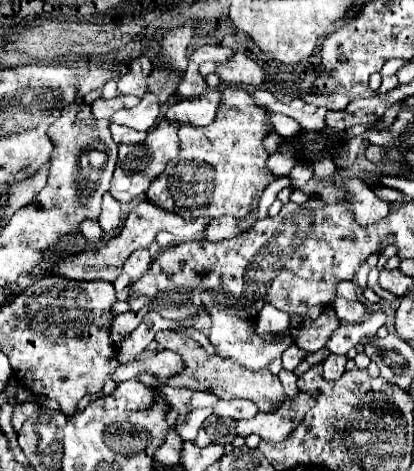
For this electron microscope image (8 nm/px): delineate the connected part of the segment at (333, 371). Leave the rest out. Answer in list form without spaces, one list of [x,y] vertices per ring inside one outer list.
[[[331,354],[329,358],[325,358],[325,362],[323,362],[325,380],[337,380],[345,372],[345,362],[347,362],[347,356]]]

